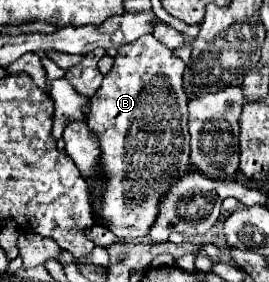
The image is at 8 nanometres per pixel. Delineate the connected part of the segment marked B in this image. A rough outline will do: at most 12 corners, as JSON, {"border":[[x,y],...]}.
{"border":[[154,35],[92,97],[100,217],[128,243],[188,171],[184,63]]}

